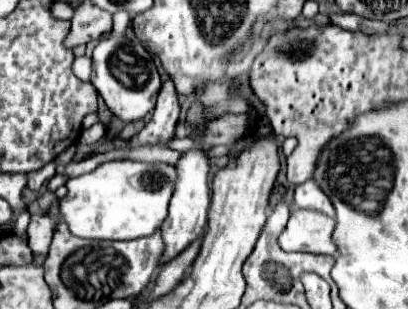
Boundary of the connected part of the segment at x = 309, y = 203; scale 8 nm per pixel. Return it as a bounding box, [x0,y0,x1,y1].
[295,179,335,217]

